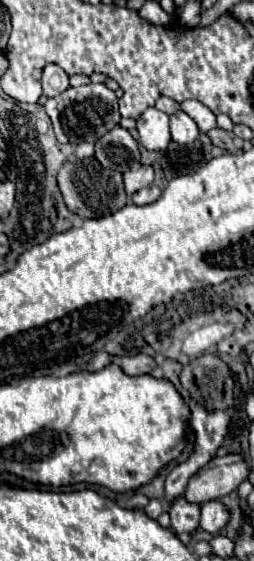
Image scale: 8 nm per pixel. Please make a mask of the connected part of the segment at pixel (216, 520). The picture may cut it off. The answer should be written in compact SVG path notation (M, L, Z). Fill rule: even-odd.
M211 500L201 506L201 528L205 532L217 534L219 530L225 528L227 522L229 522L229 510L219 500Z

